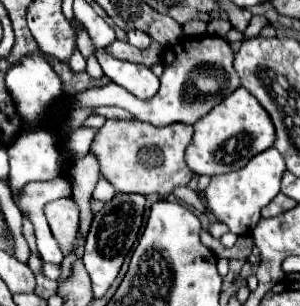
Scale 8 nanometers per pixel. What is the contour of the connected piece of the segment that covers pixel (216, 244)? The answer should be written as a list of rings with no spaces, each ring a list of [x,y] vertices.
[[[202,230],[202,232],[200,232],[200,240],[202,240],[202,244],[208,246],[218,258],[228,258],[228,260],[240,260],[240,258],[246,260],[246,258],[250,256],[250,252],[252,252],[252,246],[254,246],[250,236],[242,236],[242,238],[238,238],[238,242],[236,242],[232,248],[224,248],[220,240],[216,240],[216,238],[212,238],[212,236],[208,234],[208,230]]]

